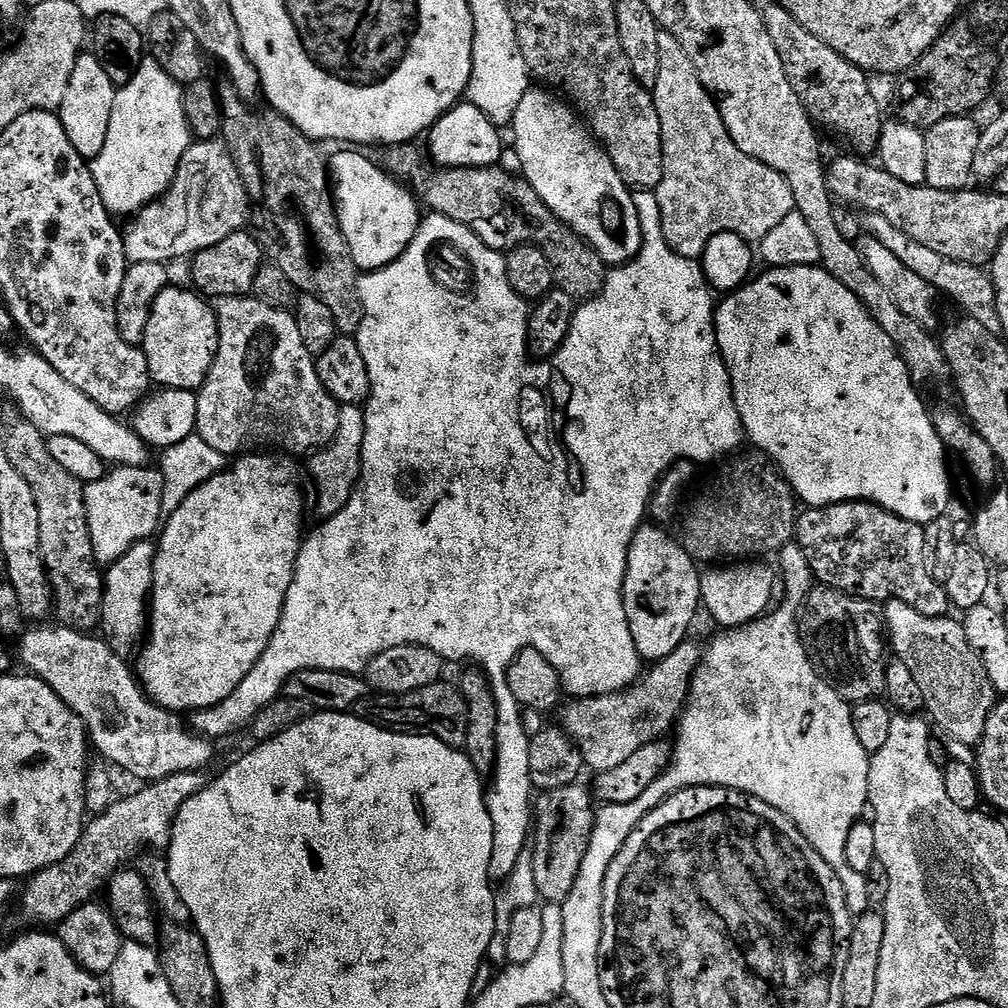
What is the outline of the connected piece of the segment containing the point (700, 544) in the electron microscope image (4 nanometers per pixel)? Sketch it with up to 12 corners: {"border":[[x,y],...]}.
{"border":[[759,450],[721,463],[684,524],[701,565],[793,543],[798,497]]}

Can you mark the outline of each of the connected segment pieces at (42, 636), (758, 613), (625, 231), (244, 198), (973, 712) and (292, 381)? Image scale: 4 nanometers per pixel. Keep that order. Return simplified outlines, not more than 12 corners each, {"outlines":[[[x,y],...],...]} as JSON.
{"outlines":[[[25,631],[18,660],[101,759],[152,783],[207,769],[207,737],[107,639]],[[764,562],[712,566],[702,608],[721,629],[760,619],[778,576]],[[536,86],[510,131],[523,179],[605,265],[644,239],[585,121]],[[220,138],[189,143],[123,225],[129,264],[191,258],[241,231],[248,191]],[[887,601],[937,729],[975,746],[998,693],[963,623]],[[215,301],[195,435],[311,454],[340,428],[291,311]]]}

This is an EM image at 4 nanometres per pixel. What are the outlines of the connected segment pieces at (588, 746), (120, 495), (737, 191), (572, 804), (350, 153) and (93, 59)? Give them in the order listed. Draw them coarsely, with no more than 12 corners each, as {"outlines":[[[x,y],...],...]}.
{"outlines":[[[677,643],[635,684],[588,694],[562,727],[593,773],[667,737],[701,645]],[[155,467],[84,484],[96,563],[116,564],[162,524]],[[678,38],[654,99],[664,241],[714,234],[774,268],[819,265],[788,179],[742,154]],[[580,782],[535,799],[535,885],[563,905],[574,890],[594,800]],[[360,150],[330,160],[336,217],[361,273],[422,227],[411,187]],[[95,54],[77,58],[58,115],[70,146],[102,154],[117,91]]]}

